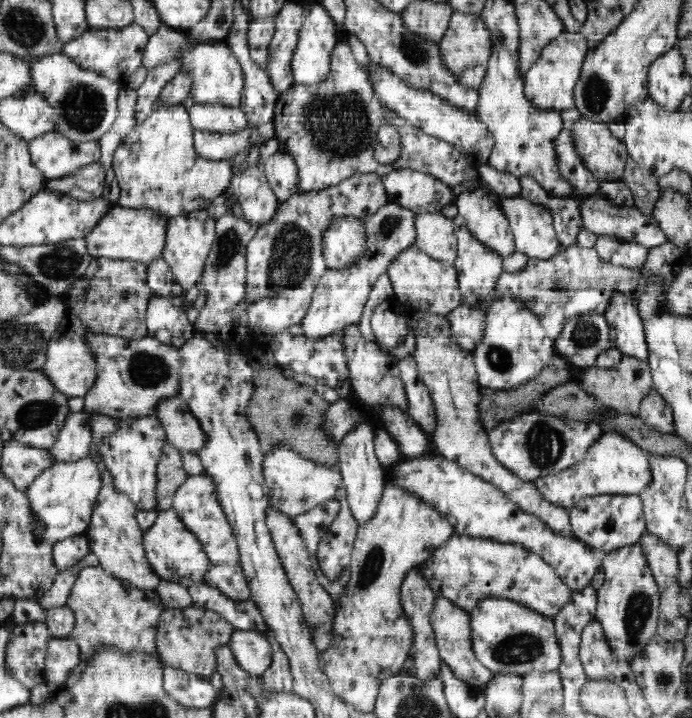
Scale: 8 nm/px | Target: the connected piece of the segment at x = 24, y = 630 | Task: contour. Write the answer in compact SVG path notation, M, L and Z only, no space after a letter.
M45 622L14 628L6 648L6 669L14 679L32 690L38 684L48 683L44 676L49 631Z

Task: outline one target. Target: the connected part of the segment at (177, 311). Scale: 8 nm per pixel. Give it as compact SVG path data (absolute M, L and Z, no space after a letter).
M153 296L147 304L146 324L150 337L180 348L195 333L193 318L179 301L171 297Z

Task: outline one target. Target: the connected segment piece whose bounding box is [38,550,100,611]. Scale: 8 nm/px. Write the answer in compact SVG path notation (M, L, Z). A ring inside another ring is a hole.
M91 550L77 566L73 566L66 571L59 571L50 590L48 590L38 602L43 611L67 604L75 580L78 578L80 570L86 568L86 566L100 566L100 561L98 561L98 558L94 556Z

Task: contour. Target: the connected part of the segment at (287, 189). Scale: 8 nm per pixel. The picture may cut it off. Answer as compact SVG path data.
M279 149L276 156L264 160L261 167L279 202L284 202L298 193L298 168L286 151Z

